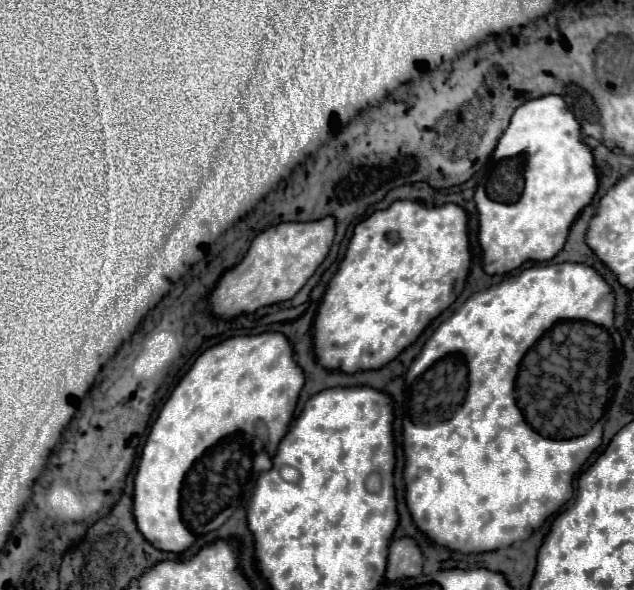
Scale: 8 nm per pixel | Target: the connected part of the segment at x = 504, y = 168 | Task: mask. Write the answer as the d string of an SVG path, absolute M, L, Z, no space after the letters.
M542 96L516 108L510 126L494 150L496 166L486 184L476 188L474 196L478 210L478 244L482 248L482 270L486 274L506 274L528 260L550 260L562 250L570 224L578 212L590 204L598 188L592 152L580 140L580 124L560 96Z

